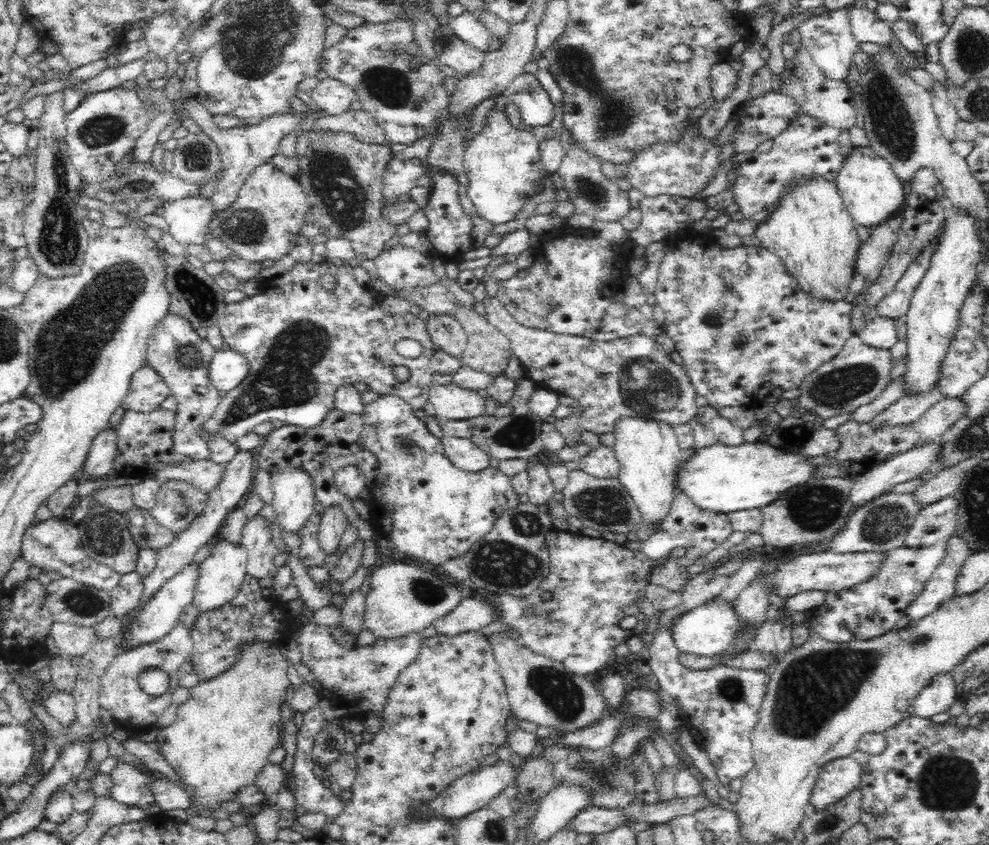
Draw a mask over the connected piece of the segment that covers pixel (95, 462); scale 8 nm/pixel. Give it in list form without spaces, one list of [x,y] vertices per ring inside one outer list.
[[[111,426],[94,436],[86,460],[82,464],[83,474],[89,476],[90,481],[95,481],[96,478],[102,478],[105,474],[112,472],[117,442],[117,431],[111,429]]]

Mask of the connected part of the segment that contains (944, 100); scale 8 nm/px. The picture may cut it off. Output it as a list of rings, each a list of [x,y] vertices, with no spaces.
[[[934,80],[933,91],[930,91],[930,95],[932,95],[932,108],[936,113],[942,136],[952,143],[957,139],[955,132],[959,114],[950,102],[947,90],[941,82]]]

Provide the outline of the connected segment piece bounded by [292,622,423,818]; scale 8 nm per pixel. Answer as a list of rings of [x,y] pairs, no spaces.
[[[310,622],[296,631],[301,661],[316,678],[320,701],[315,708],[310,708],[303,714],[303,724],[298,727],[297,750],[292,770],[295,786],[293,792],[296,803],[306,808],[307,812],[323,812],[326,817],[336,818],[341,814],[345,802],[334,796],[334,793],[321,783],[321,778],[312,771],[316,765],[312,755],[316,735],[328,724],[343,726],[345,720],[362,720],[367,714],[379,717],[400,672],[416,660],[423,639],[420,633],[412,632],[400,638],[377,637],[371,645],[356,645],[347,649],[334,641],[330,628],[326,625]]]

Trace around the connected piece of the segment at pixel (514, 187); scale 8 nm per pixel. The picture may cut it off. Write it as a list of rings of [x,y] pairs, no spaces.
[[[492,107],[487,112],[482,130],[469,140],[463,158],[463,171],[469,179],[467,196],[474,203],[479,218],[492,223],[492,225],[515,220],[518,212],[521,212],[524,207],[524,202],[527,202],[526,198],[536,195],[536,188],[538,188],[540,180],[544,180],[549,174],[542,163],[539,144],[540,142],[536,140],[536,136],[530,128],[524,130],[515,128],[510,124],[508,115],[504,111]]]

